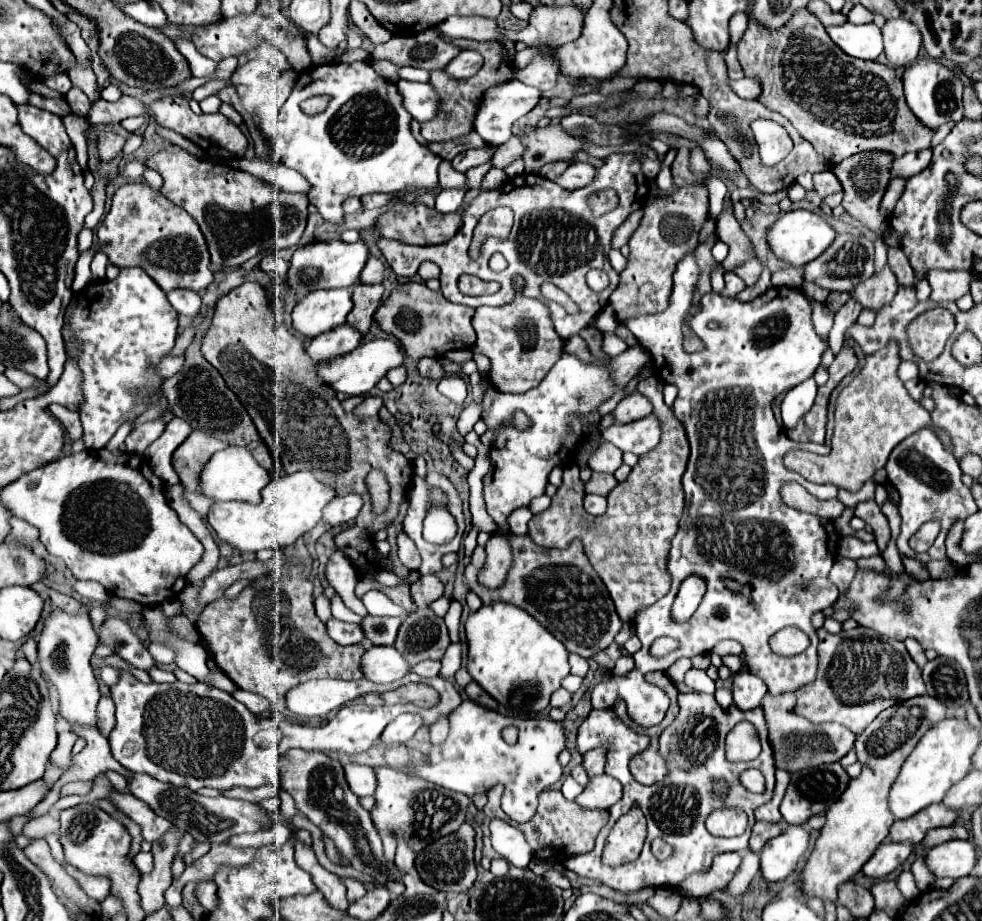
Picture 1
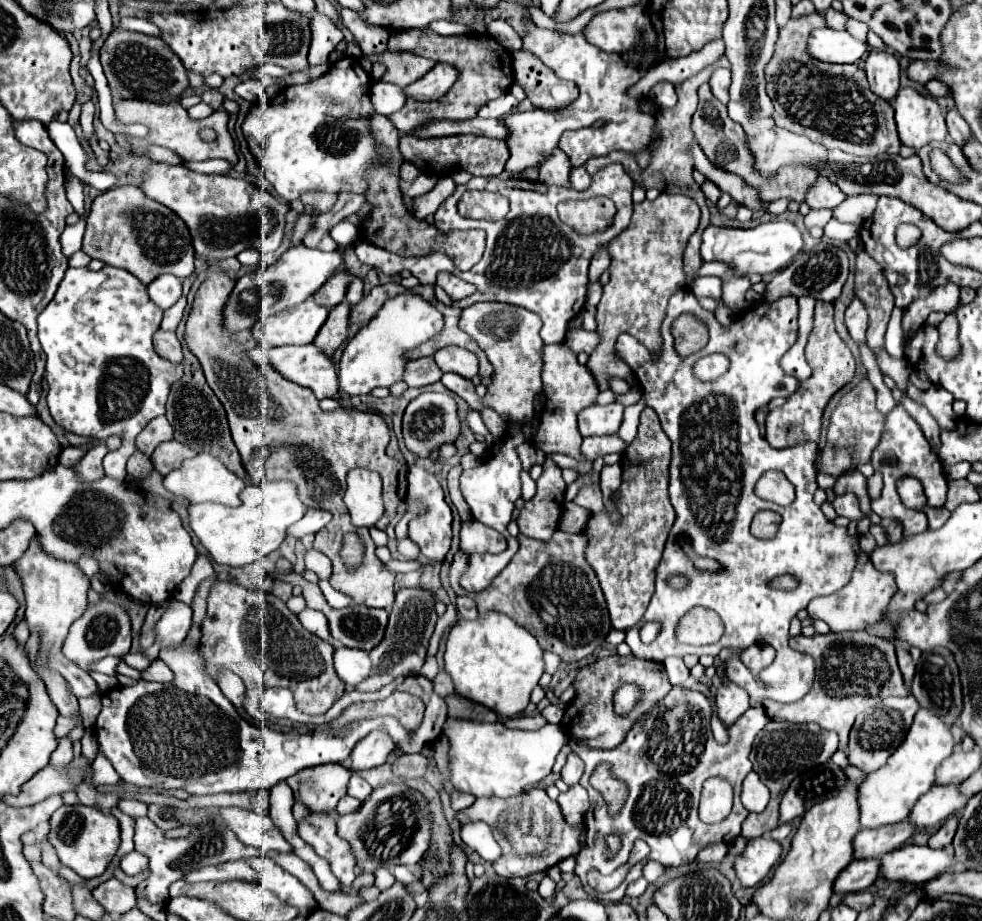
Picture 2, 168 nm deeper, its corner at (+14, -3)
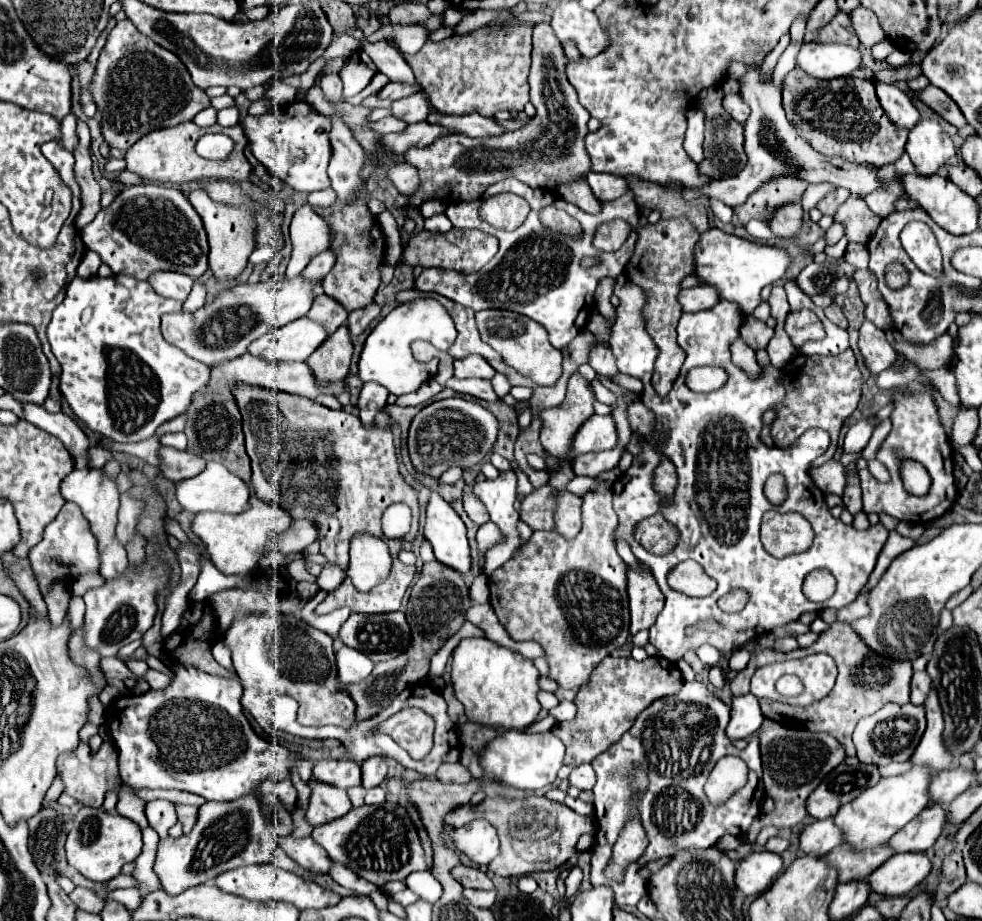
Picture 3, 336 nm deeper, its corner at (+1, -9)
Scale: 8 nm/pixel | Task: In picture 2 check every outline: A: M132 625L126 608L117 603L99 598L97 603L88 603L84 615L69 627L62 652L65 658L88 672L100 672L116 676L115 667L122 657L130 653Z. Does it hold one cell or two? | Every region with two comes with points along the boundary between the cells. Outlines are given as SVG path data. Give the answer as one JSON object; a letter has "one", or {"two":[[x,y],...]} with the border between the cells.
{"A":{"two":[[121,658],[111,654],[103,656],[89,667],[92,671]]}}

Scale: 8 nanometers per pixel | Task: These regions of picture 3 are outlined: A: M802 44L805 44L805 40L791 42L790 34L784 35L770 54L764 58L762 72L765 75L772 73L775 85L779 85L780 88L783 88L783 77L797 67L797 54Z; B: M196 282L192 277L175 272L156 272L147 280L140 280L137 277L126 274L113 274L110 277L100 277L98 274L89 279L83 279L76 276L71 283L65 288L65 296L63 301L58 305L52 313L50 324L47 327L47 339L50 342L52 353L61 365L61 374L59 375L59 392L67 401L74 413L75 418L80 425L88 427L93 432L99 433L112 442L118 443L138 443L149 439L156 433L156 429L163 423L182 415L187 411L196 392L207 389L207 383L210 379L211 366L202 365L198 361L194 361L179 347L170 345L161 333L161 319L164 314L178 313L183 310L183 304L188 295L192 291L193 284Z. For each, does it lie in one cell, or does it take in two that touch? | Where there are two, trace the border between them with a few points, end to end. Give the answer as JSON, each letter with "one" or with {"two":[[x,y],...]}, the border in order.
{"A":{"two":[[791,42],[777,58],[772,72]]},"B":{"two":[[147,279],[147,282],[159,294],[170,299],[179,300],[182,304]]}}

